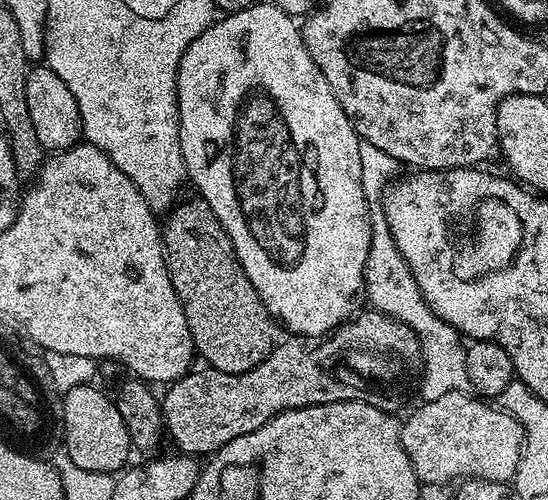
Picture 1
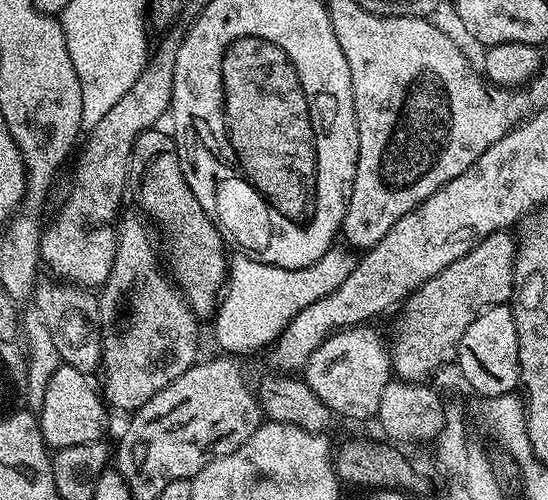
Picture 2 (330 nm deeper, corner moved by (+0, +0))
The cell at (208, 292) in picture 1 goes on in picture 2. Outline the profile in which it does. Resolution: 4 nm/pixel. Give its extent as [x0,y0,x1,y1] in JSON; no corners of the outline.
[128,127,230,318]

